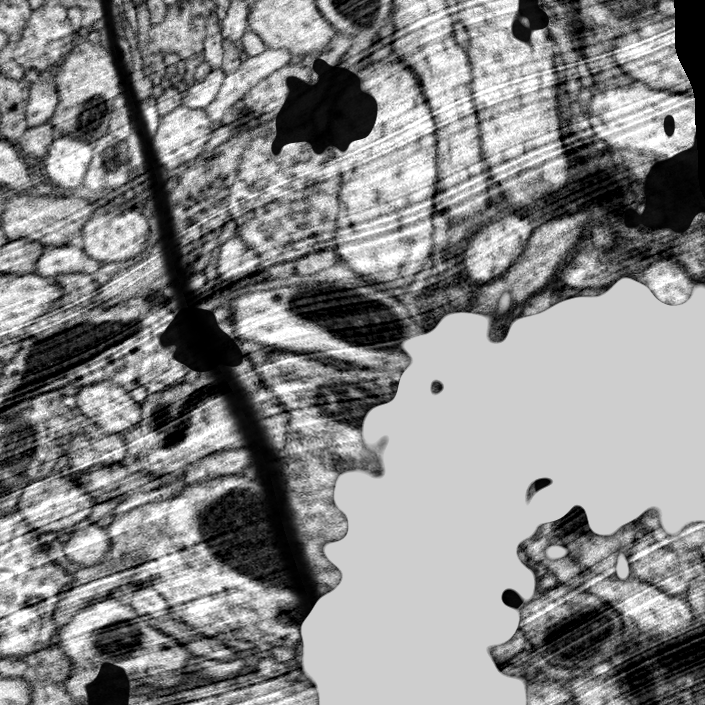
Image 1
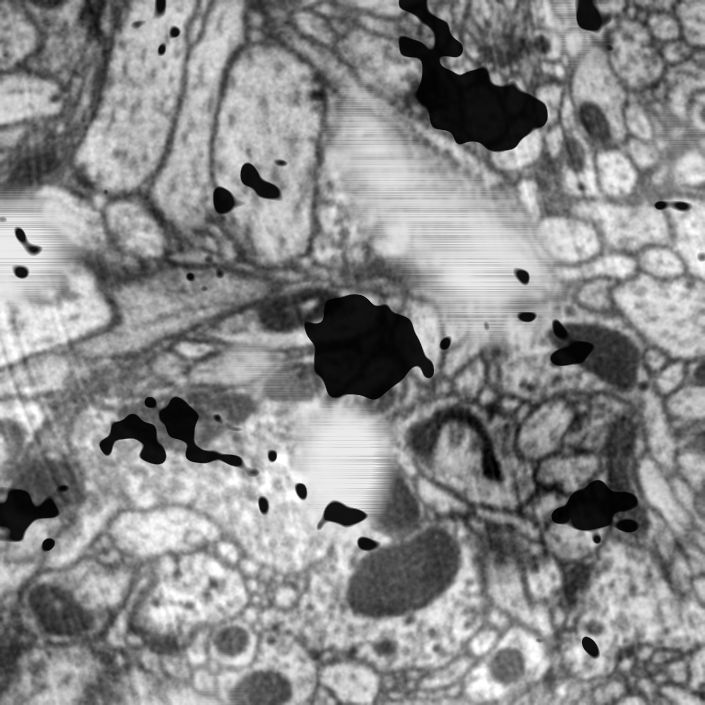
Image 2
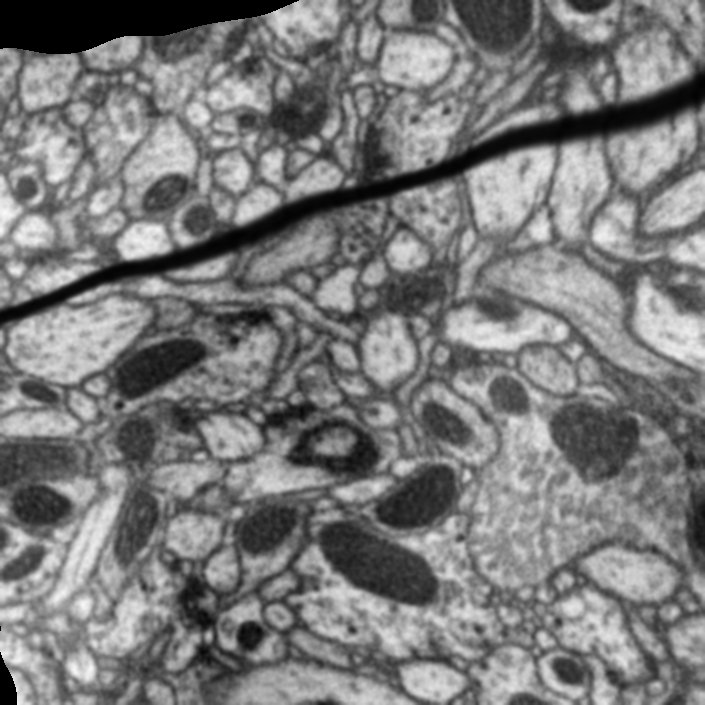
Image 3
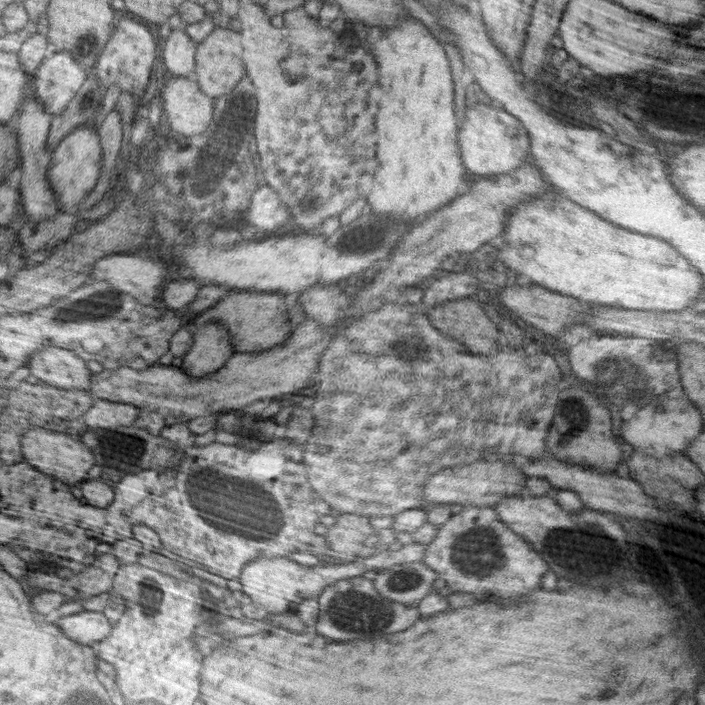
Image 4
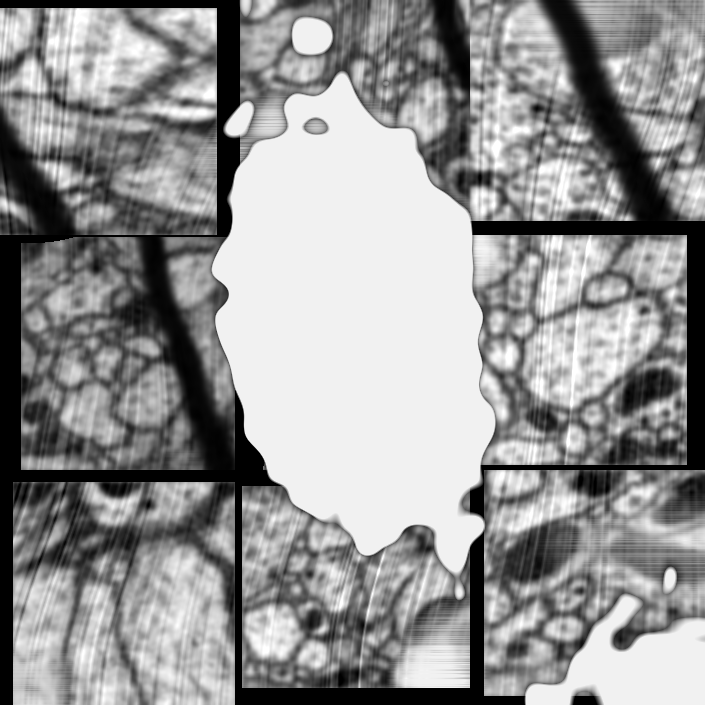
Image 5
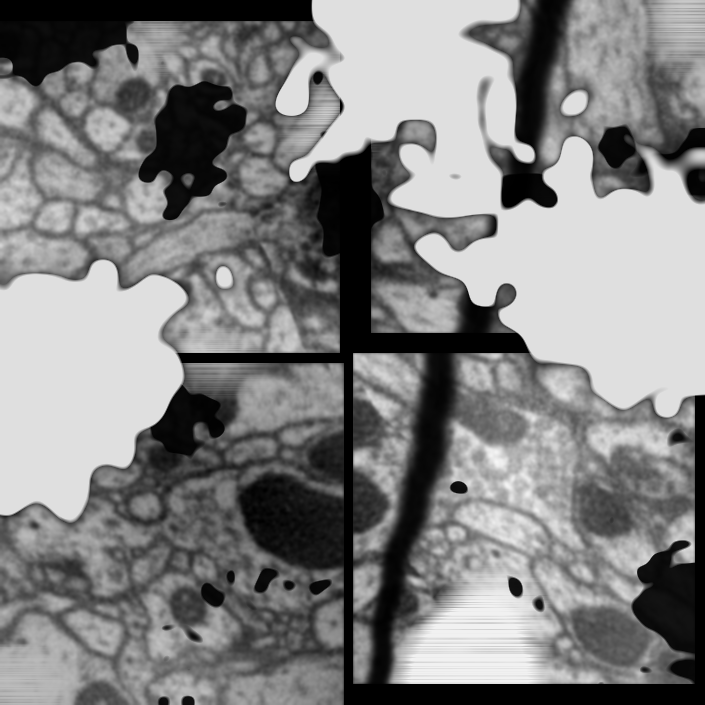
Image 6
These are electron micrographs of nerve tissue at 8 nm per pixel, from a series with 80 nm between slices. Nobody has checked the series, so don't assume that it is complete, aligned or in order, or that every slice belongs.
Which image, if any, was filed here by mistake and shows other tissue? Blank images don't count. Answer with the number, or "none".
none

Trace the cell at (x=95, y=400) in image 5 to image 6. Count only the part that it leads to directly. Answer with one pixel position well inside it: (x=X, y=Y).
(x=263, y=180)

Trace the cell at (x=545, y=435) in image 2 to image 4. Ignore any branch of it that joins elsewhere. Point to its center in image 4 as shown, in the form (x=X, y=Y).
(x=61, y=369)

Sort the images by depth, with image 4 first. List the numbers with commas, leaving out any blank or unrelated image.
4, 6, 1, 2, 3, 5

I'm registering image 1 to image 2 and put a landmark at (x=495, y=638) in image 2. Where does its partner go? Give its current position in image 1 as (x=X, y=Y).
(x=140, y=605)

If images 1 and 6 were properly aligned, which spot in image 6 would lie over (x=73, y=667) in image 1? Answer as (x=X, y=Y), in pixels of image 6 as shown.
(x=155, y=622)

